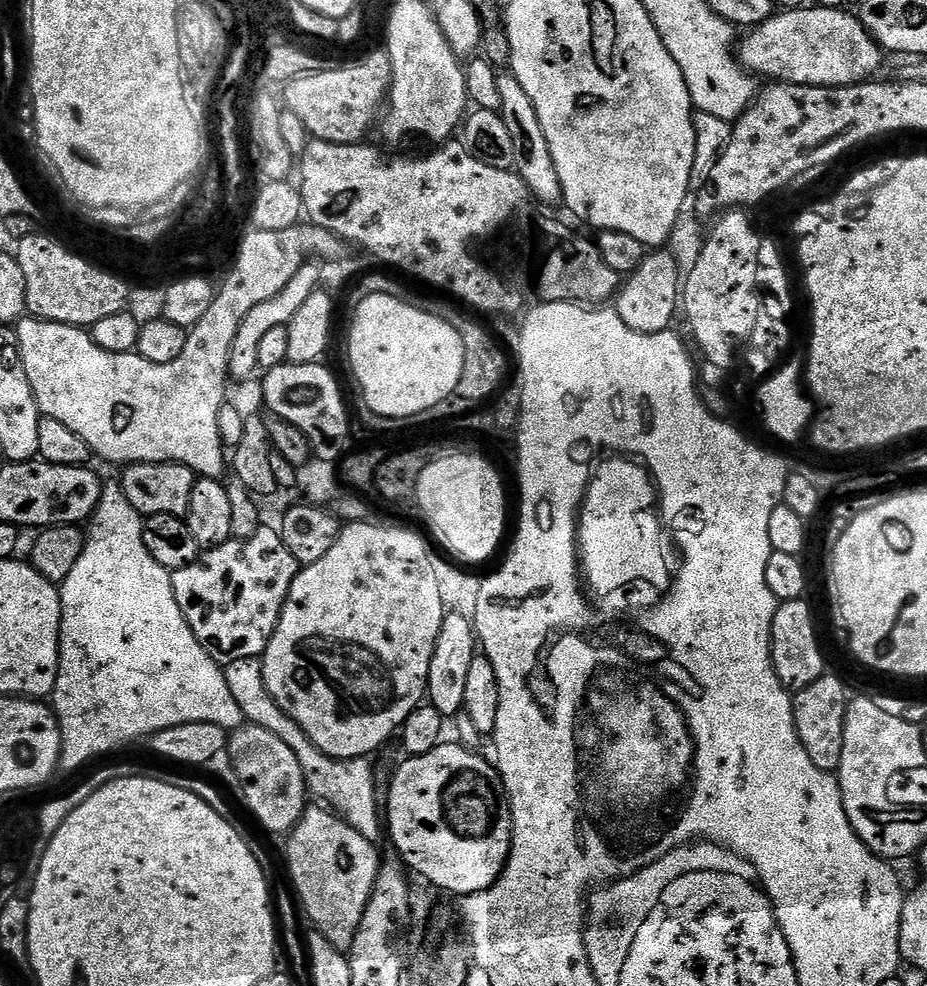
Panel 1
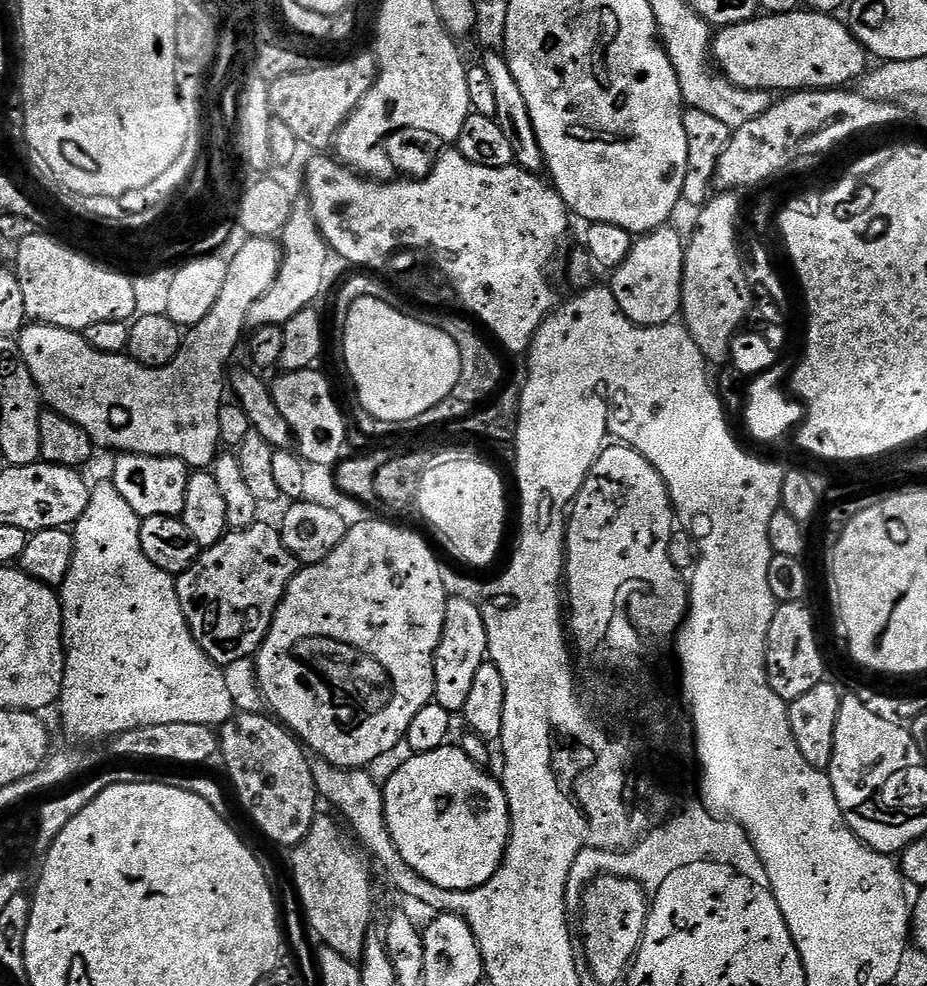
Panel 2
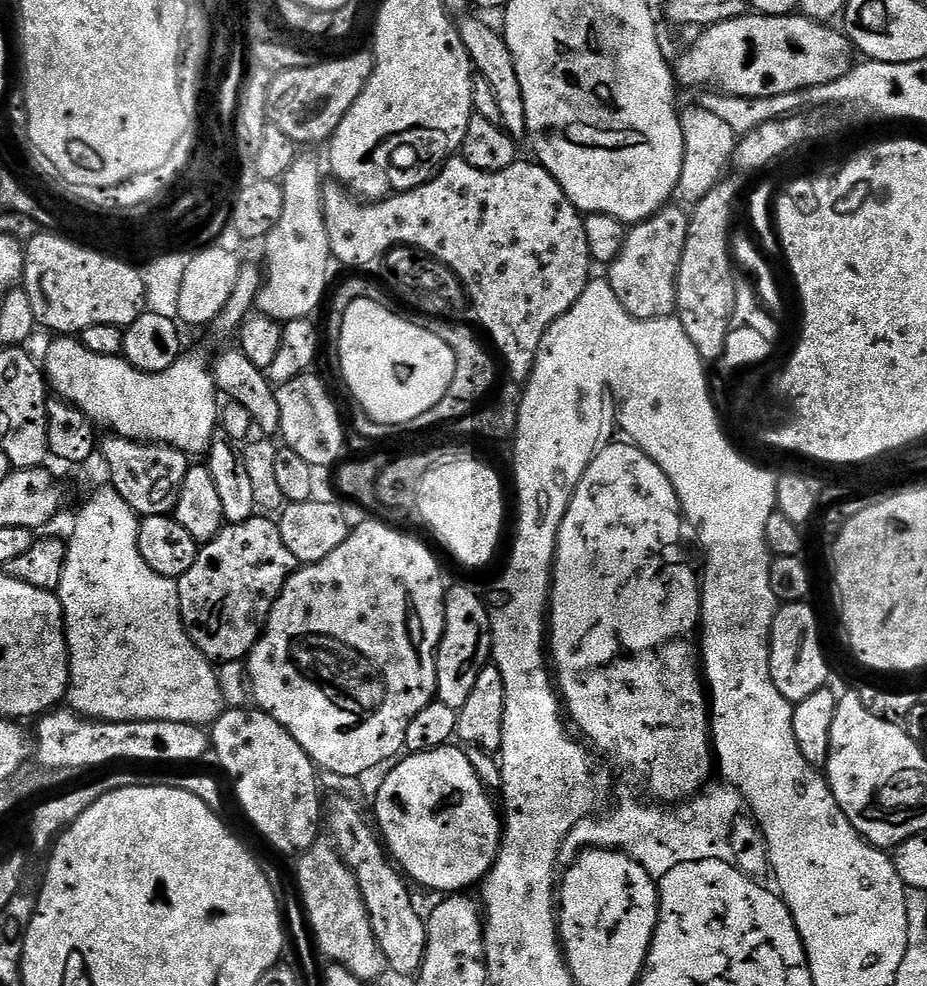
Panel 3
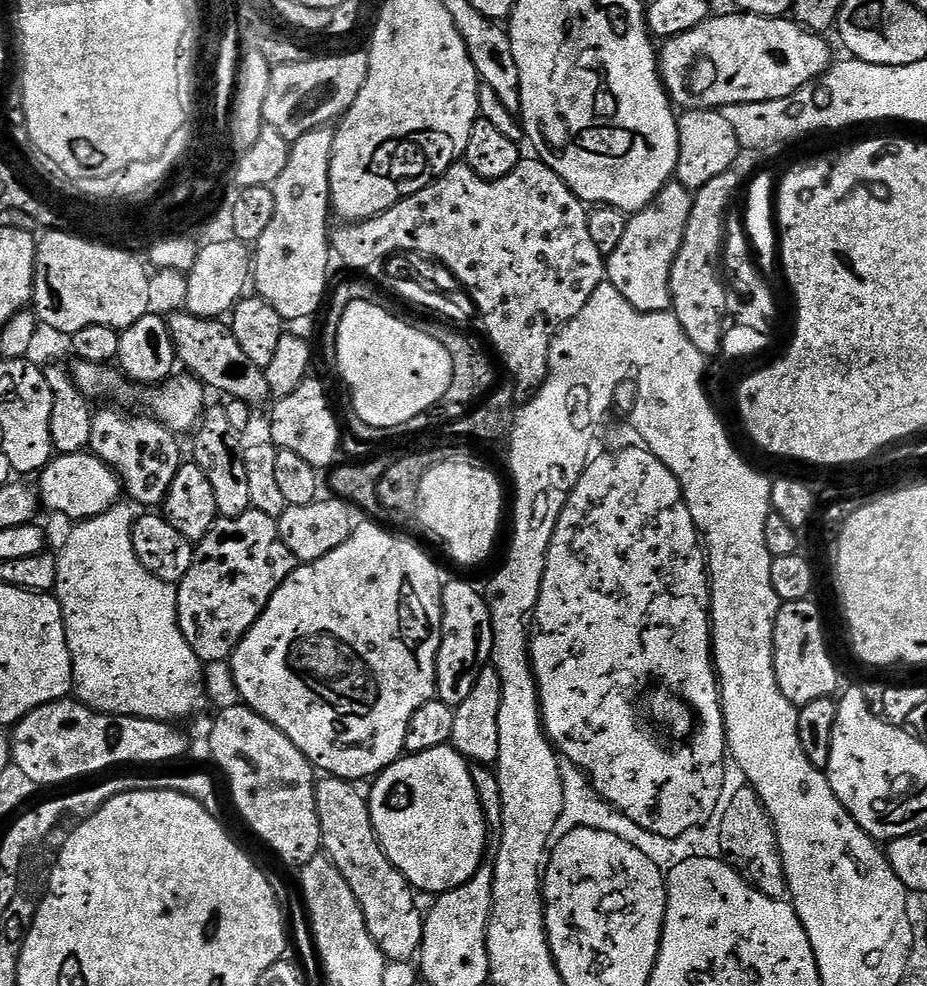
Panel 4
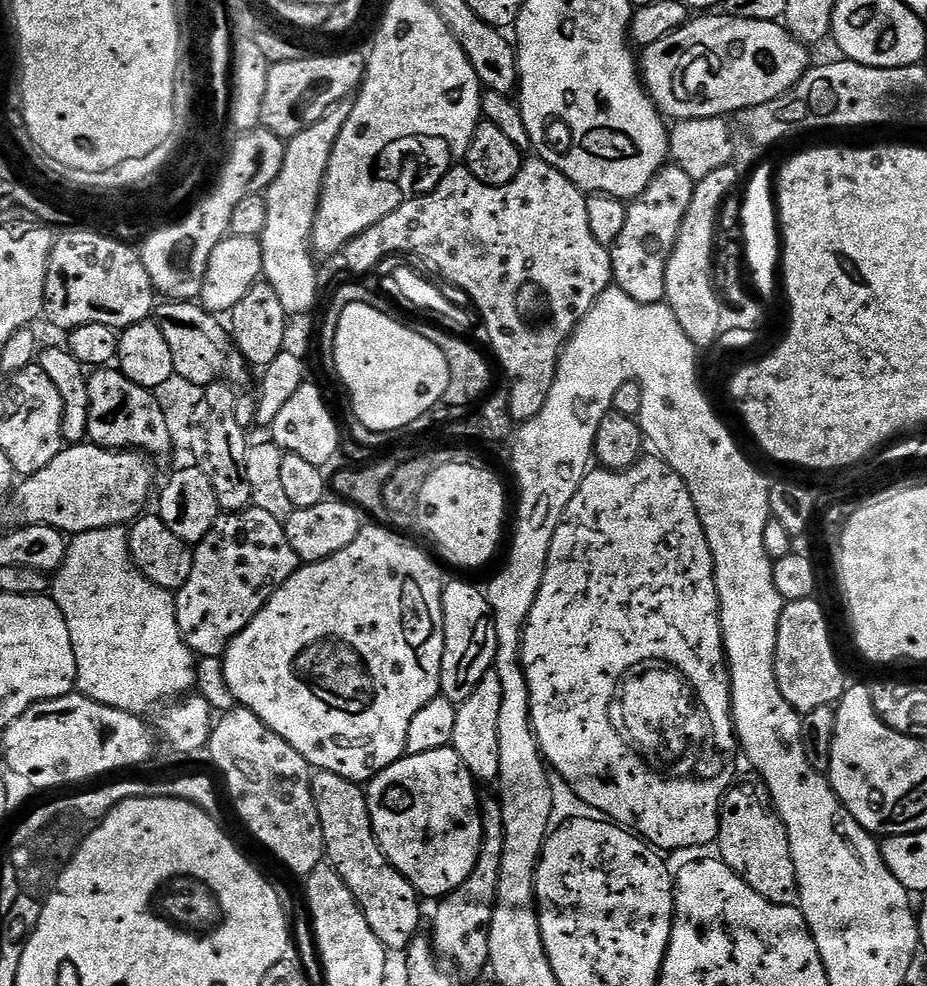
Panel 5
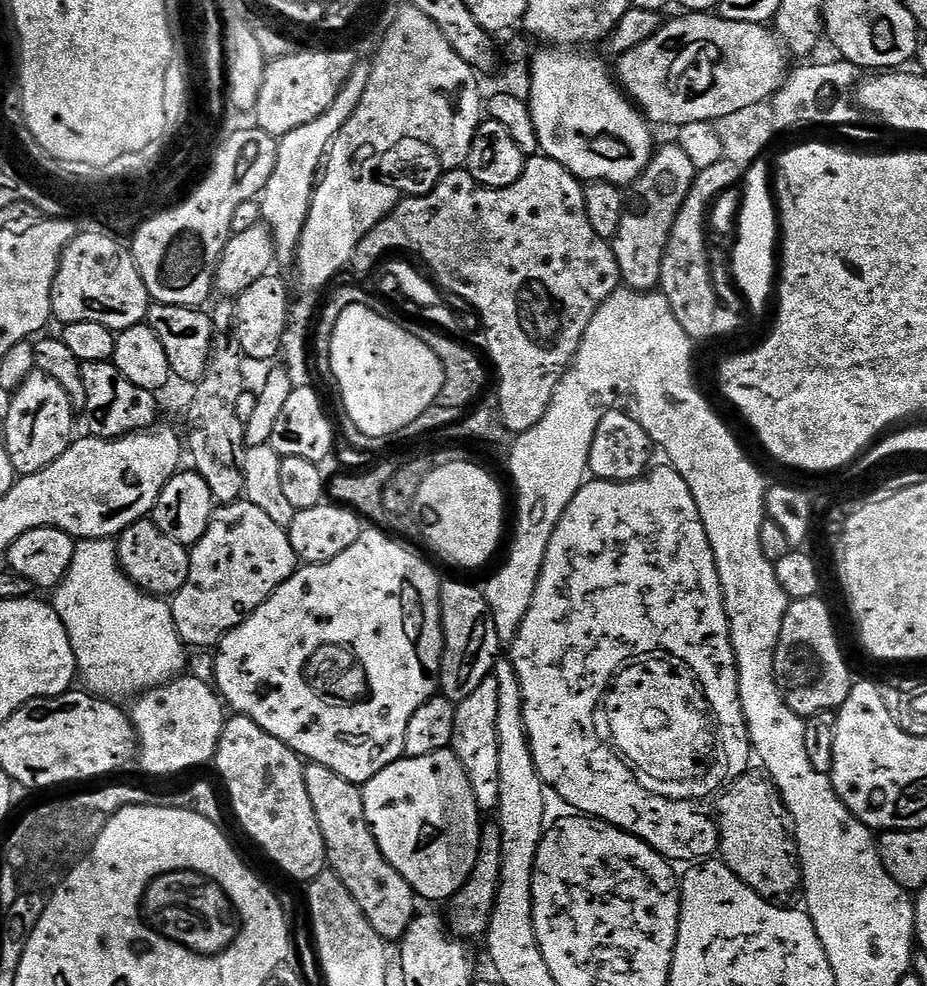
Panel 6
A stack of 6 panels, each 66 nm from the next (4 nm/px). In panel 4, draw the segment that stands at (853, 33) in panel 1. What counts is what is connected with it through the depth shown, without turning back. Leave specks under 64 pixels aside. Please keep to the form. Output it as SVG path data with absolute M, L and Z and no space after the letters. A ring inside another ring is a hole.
M713 15L703 20L694 30L663 41L658 52L660 78L668 91L668 99L677 109L719 109L735 104L770 102L794 94L814 78L818 78L833 63L834 55L828 49L823 35L810 32L795 19L766 18L765 16Z

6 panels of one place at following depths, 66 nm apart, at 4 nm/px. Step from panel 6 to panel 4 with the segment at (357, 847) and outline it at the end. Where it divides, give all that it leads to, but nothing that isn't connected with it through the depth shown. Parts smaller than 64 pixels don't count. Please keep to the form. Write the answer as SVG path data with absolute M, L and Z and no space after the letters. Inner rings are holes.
M325 775L316 781L316 809L320 823L320 843L328 858L338 867L346 878L347 884L358 898L363 917L366 918L367 929L376 944L382 950L387 961L409 962L420 951L422 946L424 914L419 910L415 891L408 879L390 862L381 848L380 840L370 818L370 810L365 793L360 793L355 783L337 776Z

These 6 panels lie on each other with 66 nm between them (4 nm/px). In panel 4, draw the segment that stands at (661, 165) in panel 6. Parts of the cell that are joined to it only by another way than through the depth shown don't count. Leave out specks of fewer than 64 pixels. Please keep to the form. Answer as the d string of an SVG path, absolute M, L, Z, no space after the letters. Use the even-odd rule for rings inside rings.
M669 182L658 195L646 205L640 212L633 212L629 215L626 222L626 231L624 237L622 237L619 246L614 250L614 254L610 254L606 257L606 280L607 283L614 286L614 290L618 290L618 294L622 294L622 298L626 298L626 302L630 302L630 306L634 306L634 310L639 312L666 312L671 309L672 306L672 287L670 286L670 278L672 277L672 267L674 262L678 258L678 250L682 250L682 242L684 241L684 235L686 234L686 226L690 222L690 210L692 209L692 198L694 192L693 189L677 182Z

